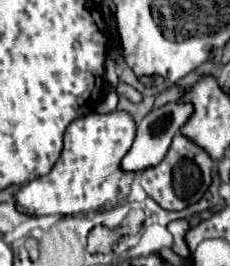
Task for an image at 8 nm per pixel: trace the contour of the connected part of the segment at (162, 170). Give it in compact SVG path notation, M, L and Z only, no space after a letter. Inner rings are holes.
M175 135L173 143L165 155L165 159L151 169L145 169L141 173L141 185L145 189L145 193L155 199L163 209L169 211L181 211L187 205L197 203L203 193L207 191L207 187L211 185L211 171L213 171L213 161L211 157L197 147L193 141L189 141L183 135Z

